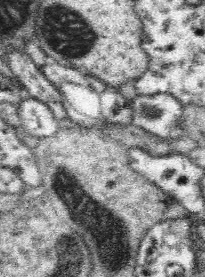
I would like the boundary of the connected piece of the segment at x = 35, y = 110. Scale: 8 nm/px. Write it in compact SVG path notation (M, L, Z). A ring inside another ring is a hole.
M24 96L16 106L21 128L27 133L35 137L47 137L57 130L58 119L46 103L30 96Z

